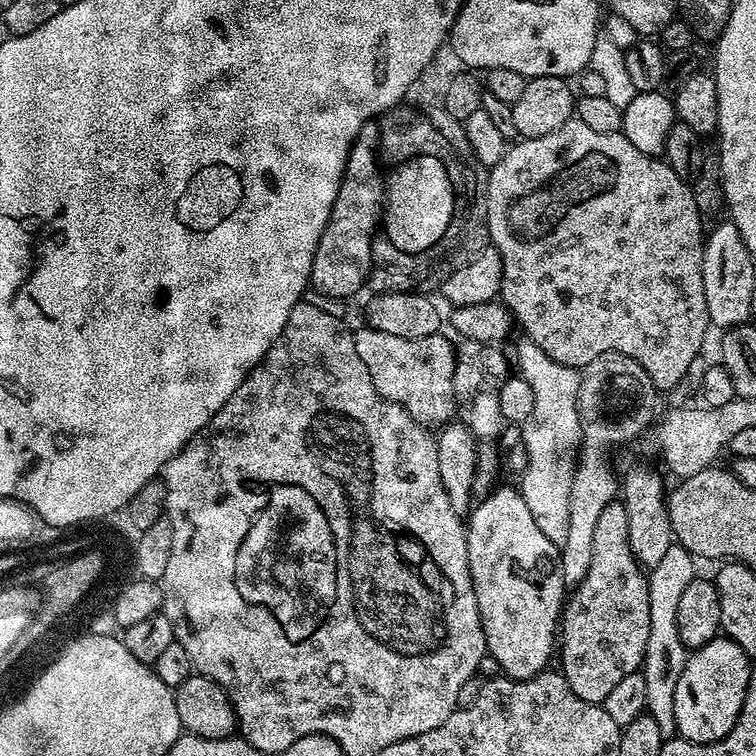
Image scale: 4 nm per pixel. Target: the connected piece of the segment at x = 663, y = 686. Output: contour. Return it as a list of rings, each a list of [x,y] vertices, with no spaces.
[[[673,546],[666,550],[662,562],[658,562],[658,566],[654,566],[647,573],[650,594],[650,642],[646,642],[646,654],[642,665],[646,682],[646,712],[654,718],[654,722],[658,722],[658,730],[665,738],[677,735],[674,722],[674,690],[690,655],[682,638],[678,638],[678,602],[685,593],[686,586],[690,586],[690,582],[697,579],[695,563],[697,564],[697,561],[691,552]]]

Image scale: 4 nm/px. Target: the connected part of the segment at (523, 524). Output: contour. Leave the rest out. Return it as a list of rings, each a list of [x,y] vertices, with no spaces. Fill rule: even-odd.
[[[515,487],[500,488],[489,491],[483,497],[484,500],[471,509],[470,515],[466,520],[466,531],[468,533],[468,561],[470,562],[470,578],[474,586],[474,598],[478,598],[478,614],[482,618],[482,630],[486,634],[486,646],[488,656],[496,659],[496,664],[501,668],[503,675],[509,680],[528,680],[531,676],[537,676],[539,672],[545,671],[549,667],[548,659],[553,659],[554,649],[558,644],[558,625],[566,603],[566,585],[563,580],[562,570],[560,569],[560,548],[542,530],[538,530],[534,517],[530,514],[526,502],[521,498],[519,491]]]

